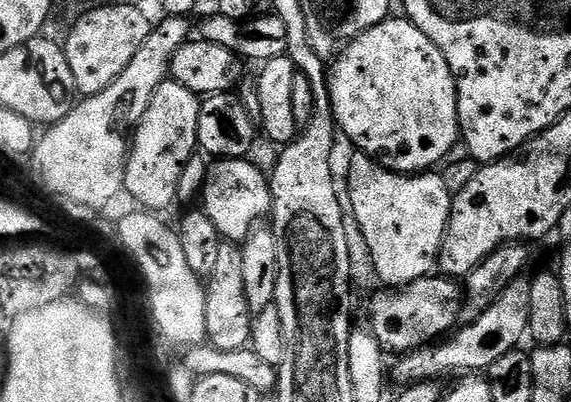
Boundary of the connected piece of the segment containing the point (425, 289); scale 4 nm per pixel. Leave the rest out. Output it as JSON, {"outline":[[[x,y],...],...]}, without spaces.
{"outline":[[[428,277],[413,281],[408,287],[379,289],[367,307],[366,326],[372,337],[379,342],[380,348],[387,353],[392,351],[392,356],[398,357],[407,354],[408,351],[415,351],[419,347],[442,340],[452,330],[451,325],[461,311],[461,287],[455,283],[458,282],[451,277]]]}

